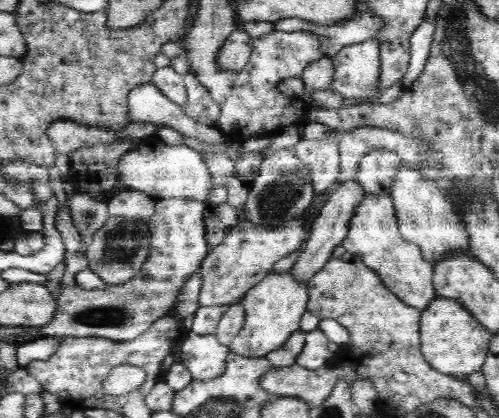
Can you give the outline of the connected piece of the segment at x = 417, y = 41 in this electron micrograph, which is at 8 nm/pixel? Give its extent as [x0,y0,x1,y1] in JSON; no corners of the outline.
[400,17,435,90]

